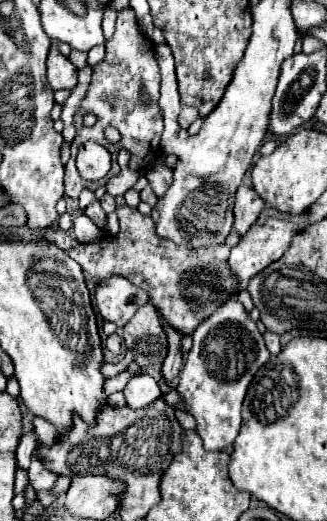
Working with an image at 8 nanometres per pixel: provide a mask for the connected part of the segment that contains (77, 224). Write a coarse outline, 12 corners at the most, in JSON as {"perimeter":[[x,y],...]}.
{"perimeter":[[85,214],[73,220],[77,240],[94,242],[103,236]]}

